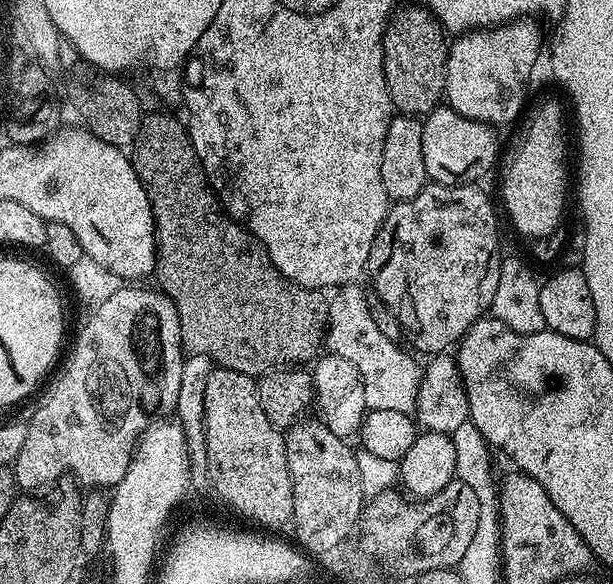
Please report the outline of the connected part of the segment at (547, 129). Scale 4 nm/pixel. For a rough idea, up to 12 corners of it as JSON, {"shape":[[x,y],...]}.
{"shape":[[527,109],[504,164],[504,208],[527,238],[561,227],[564,112]]}

